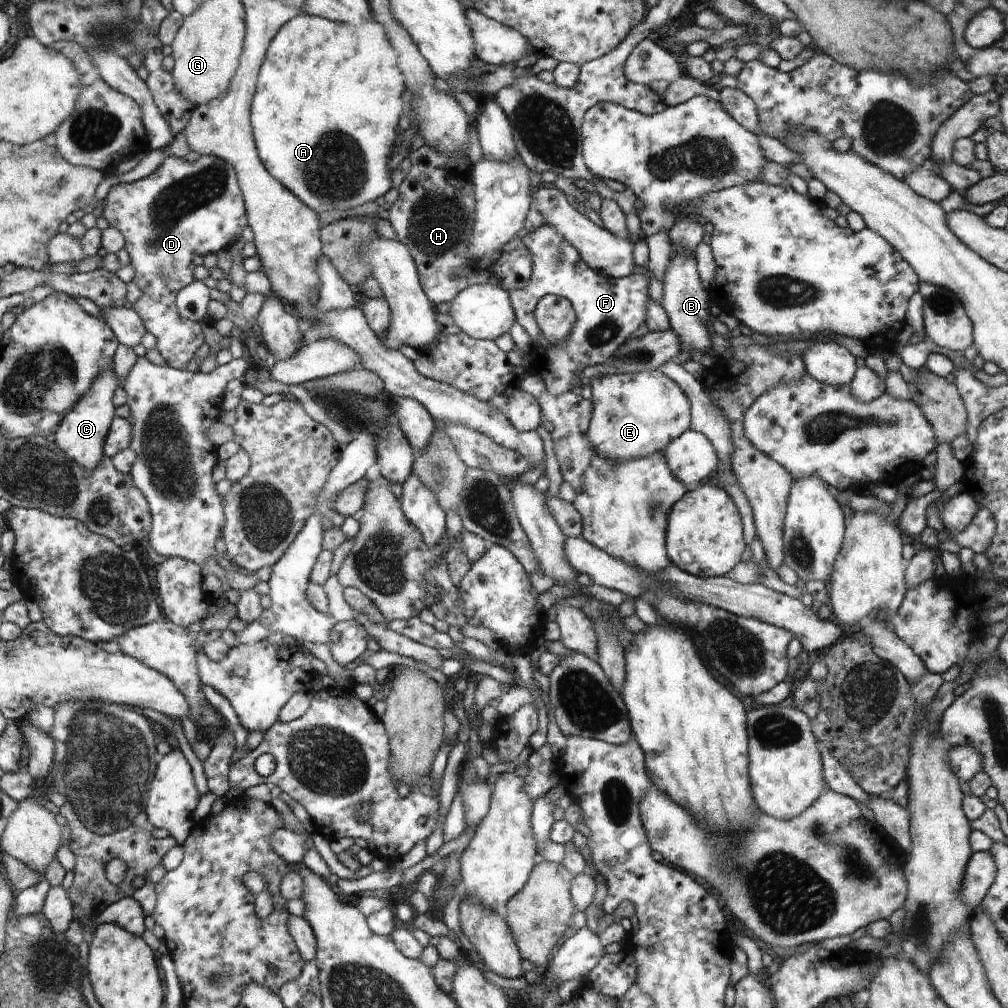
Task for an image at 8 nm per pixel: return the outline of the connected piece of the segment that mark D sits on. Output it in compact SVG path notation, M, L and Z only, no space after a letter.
M204 155L199 160L190 162L182 157L168 157L163 165L160 165L151 175L144 177L136 182L132 183L120 183L111 188L108 196L105 199L106 206L104 210L104 217L108 220L110 227L117 228L122 231L122 234L126 236L126 250L131 257L131 265L136 271L134 276L134 282L141 288L143 296L133 304L133 307L140 313L140 316L146 322L147 329L157 338L157 346L159 352L168 362L168 365L174 368L185 370L188 365L198 356L198 352L202 352L200 348L206 344L206 336L204 336L204 326L194 322L194 320L188 320L180 314L177 300L179 292L190 286L193 282L198 281L196 277L196 265L194 264L194 254L200 254L206 256L207 254L220 254L222 250L228 250L230 244L232 244L232 238L240 236L242 228L246 226L246 199L243 197L242 187L239 181L239 171L235 166L232 166L231 162L226 162L223 158L217 156Z

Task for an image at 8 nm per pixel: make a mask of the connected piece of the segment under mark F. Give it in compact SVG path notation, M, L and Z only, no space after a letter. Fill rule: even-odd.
M542 224L538 230L520 232L518 240L524 242L531 251L534 272L527 286L510 291L511 304L518 316L518 324L530 336L533 375L543 379L550 394L560 396L564 392L570 392L576 375L589 375L594 369L601 367L604 362L609 361L616 349L647 322L651 306L648 295L650 277L645 275L645 271L617 279L592 270L582 260L580 252L572 244L568 244L564 236L550 224ZM547 295L567 298L575 307L578 319L574 322L570 340L550 344L544 338L535 309Z

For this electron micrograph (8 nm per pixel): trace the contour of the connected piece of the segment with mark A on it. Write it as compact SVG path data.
M296 15L280 29L280 38L268 45L268 62L264 63L264 70L260 73L260 90L255 90L256 106L251 106L251 126L256 126L255 146L260 146L260 158L264 158L264 166L268 166L270 173L275 176L300 202L307 204L317 215L326 210L350 210L362 206L366 202L374 202L378 196L390 190L390 176L388 176L388 160L392 154L392 144L396 138L396 126L402 114L402 92L404 92L403 71L400 70L399 55L388 38L387 31L373 18L354 26L328 20L316 15Z

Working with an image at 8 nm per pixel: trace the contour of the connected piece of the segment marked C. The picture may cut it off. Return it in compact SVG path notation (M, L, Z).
M108 372L102 378L98 378L92 386L92 390L82 397L82 400L76 404L76 408L72 409L64 418L64 422L60 425L58 432L55 434L56 442L76 462L82 466L88 467L88 470L96 470L98 466L102 466L102 462L107 458L107 438L111 433L113 422L116 420L116 403L114 402L116 392L120 388L120 380L116 372Z

